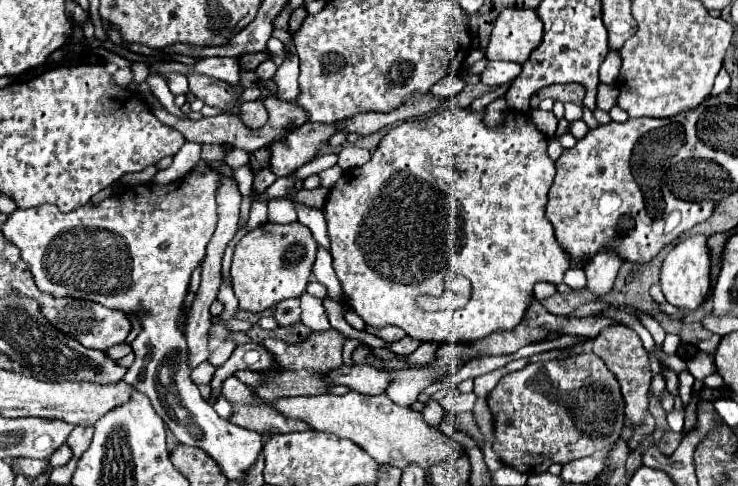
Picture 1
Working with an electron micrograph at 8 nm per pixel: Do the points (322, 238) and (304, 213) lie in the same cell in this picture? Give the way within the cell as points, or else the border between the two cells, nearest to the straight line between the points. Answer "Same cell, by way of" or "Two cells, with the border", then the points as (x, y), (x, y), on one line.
Same cell, by way of (317, 225), (306, 219)

